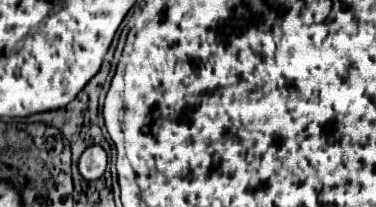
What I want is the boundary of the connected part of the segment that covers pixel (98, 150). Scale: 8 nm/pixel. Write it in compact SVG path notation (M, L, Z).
M89 146L79 160L79 172L85 180L97 180L107 168L107 154L101 146Z

